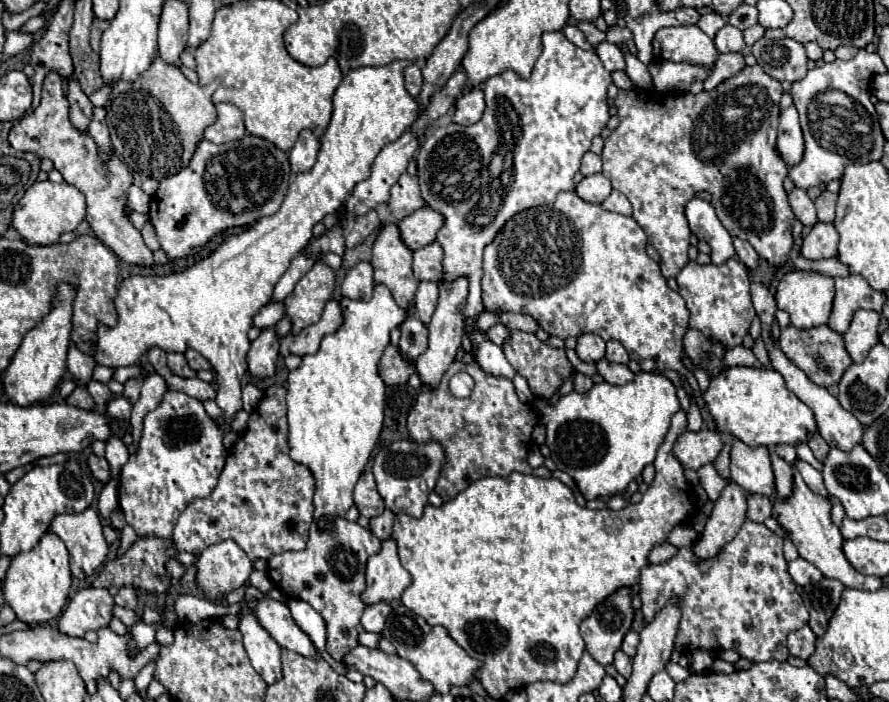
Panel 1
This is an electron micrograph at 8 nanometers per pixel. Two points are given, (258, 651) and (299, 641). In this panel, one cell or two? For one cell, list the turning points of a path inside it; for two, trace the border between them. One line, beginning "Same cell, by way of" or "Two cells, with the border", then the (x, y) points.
Two cells, with the border (256, 601), (252, 611), (255, 613), (259, 624), (269, 632), (273, 640), (282, 649)

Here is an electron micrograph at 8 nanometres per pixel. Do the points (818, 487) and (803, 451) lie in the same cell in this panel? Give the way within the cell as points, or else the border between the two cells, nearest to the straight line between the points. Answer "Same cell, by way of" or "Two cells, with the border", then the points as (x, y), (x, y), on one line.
Two cells, with the border (798, 458), (801, 458), (801, 460), (803, 460), (804, 462), (808, 462), (808, 464), (811, 464), (811, 466), (813, 466), (816, 470), (822, 472)

